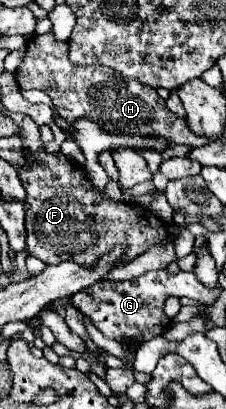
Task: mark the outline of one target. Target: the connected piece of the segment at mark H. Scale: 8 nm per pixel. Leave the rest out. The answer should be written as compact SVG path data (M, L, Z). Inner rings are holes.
M52 33L32 35L22 65L16 71L20 89L40 89L48 93L56 105L56 111L64 121L76 121L76 117L92 117L98 125L104 125L108 133L156 133L168 137L172 143L188 143L192 147L208 145L206 137L196 137L182 117L168 113L166 101L150 85L140 85L136 79L120 77L104 65L72 65L68 61L68 43L56 41Z

